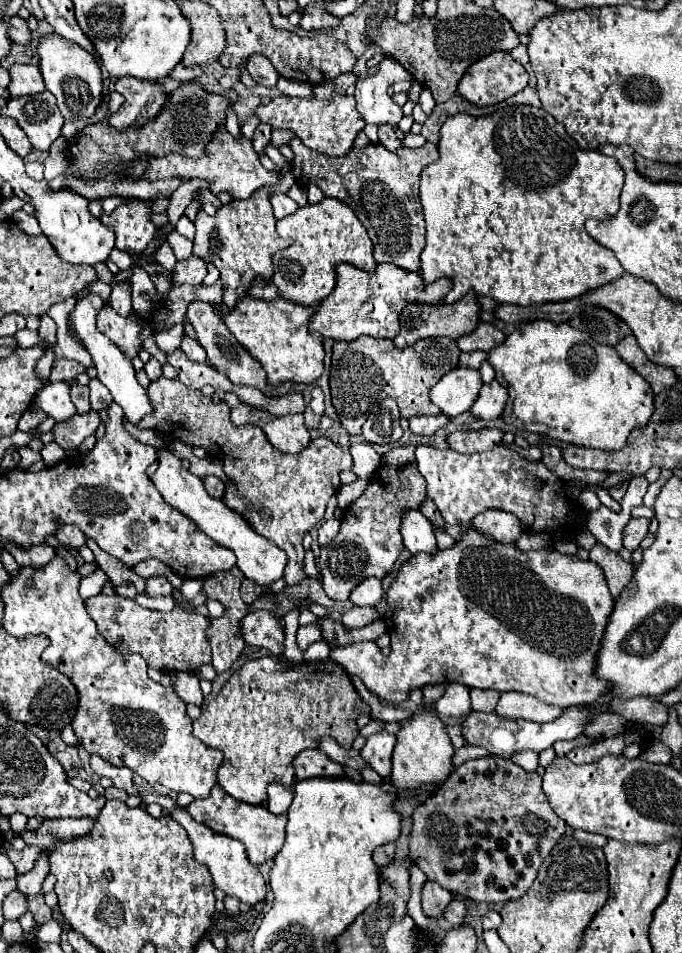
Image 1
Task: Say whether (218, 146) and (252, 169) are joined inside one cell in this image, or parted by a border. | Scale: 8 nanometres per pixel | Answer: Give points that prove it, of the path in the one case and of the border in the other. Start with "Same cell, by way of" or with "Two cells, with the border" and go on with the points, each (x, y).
Same cell, by way of (224, 149), (235, 150)

